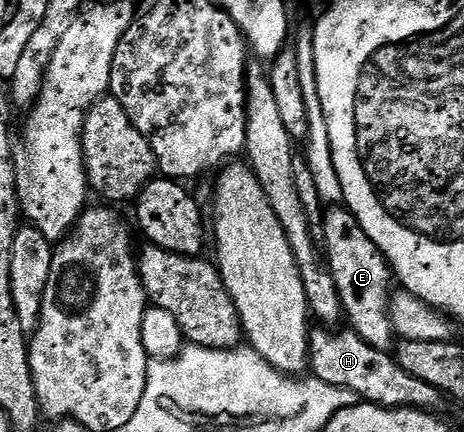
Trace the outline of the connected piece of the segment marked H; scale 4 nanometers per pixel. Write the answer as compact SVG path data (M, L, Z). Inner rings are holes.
M327 328L318 329L314 329L308 337L308 355L312 375L320 382L356 391L360 399L391 409L418 408L430 411L432 408L439 408L435 406L445 401L442 390L433 388L433 384L425 384L425 380L417 380L417 376L409 376L409 372L398 366L388 351L366 344L351 329L345 328L339 334Z

